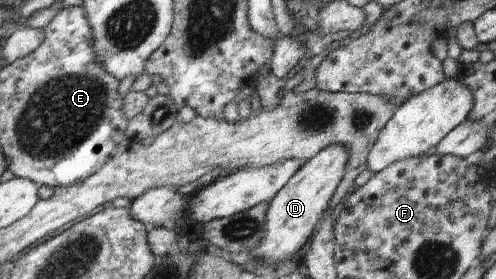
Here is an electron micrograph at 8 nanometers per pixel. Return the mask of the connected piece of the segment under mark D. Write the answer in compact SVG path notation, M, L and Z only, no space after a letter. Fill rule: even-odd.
M329 144L305 161L299 170L288 179L284 188L273 198L267 210L267 233L262 244L253 252L261 263L279 263L290 259L310 238L314 224L322 216L322 210L329 203L338 182L344 176L348 151L344 145Z

